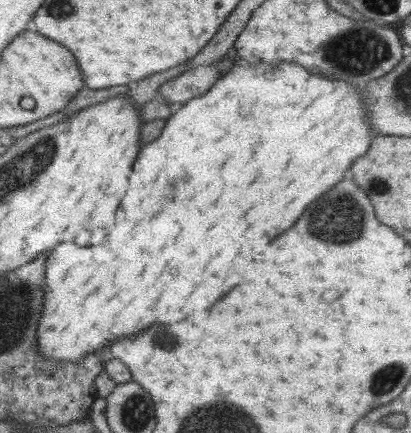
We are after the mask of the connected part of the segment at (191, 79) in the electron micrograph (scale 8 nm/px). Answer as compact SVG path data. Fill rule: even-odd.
M201 65L187 69L175 78L164 82L158 90L166 102L184 105L188 100L207 92L220 77L214 65Z

